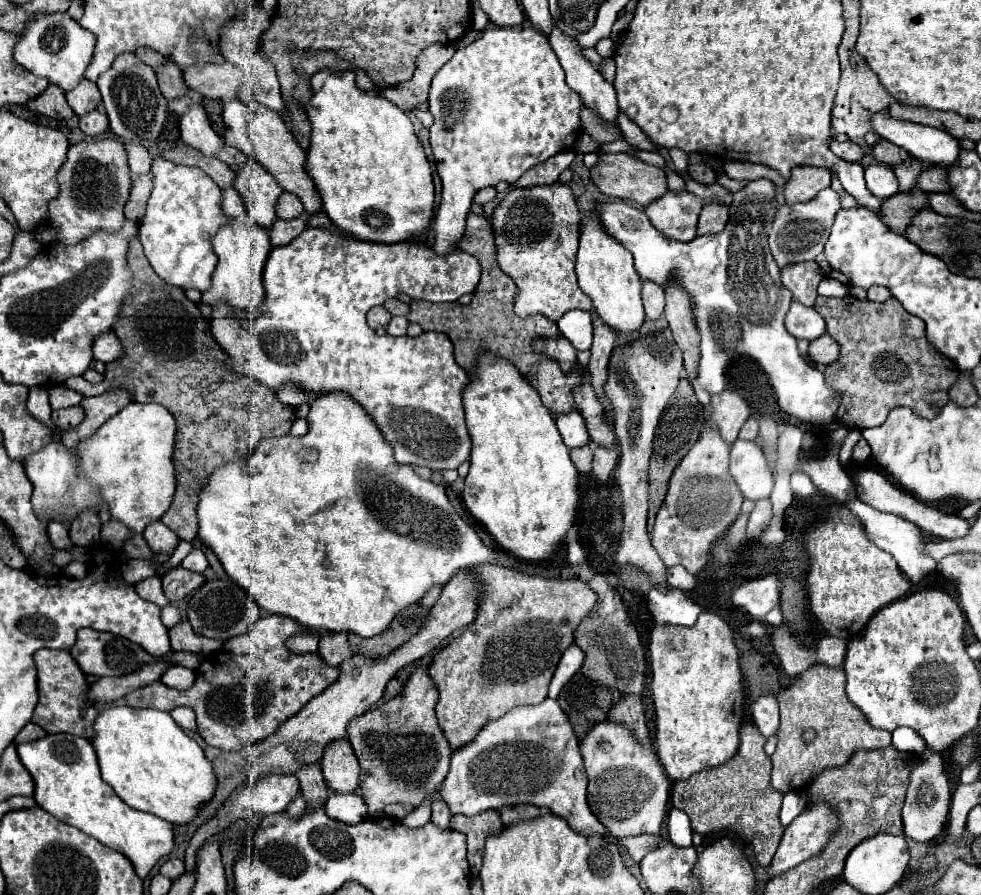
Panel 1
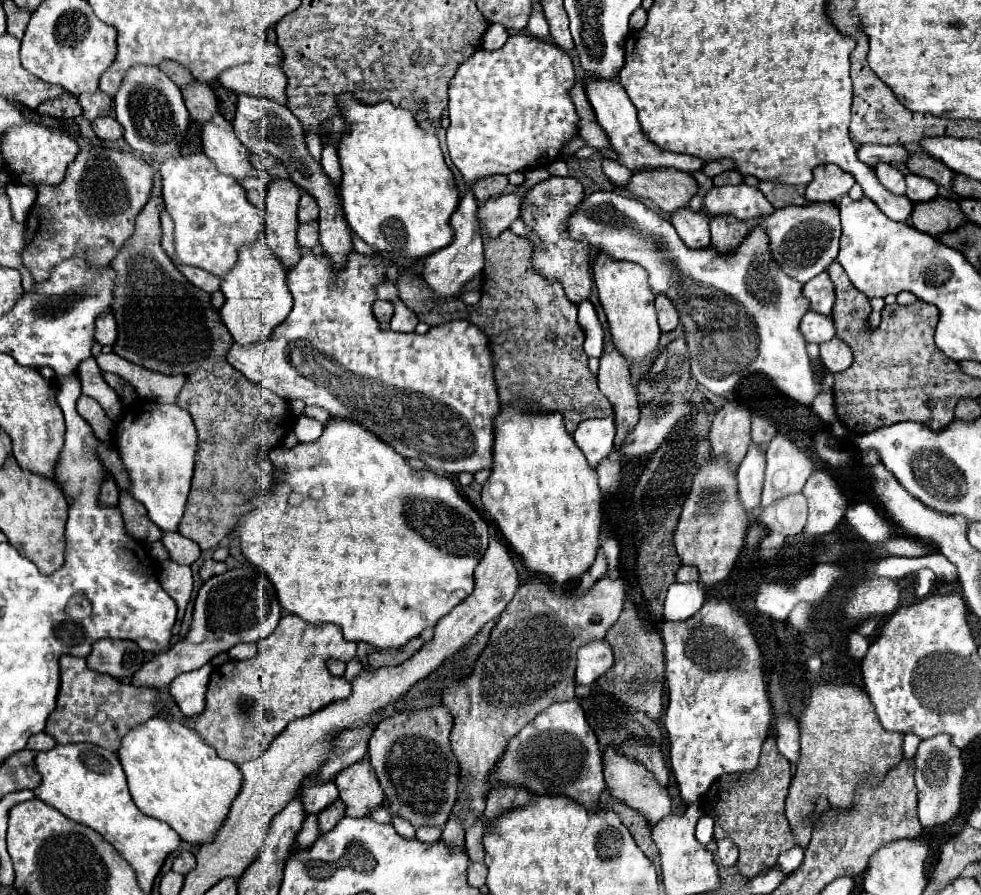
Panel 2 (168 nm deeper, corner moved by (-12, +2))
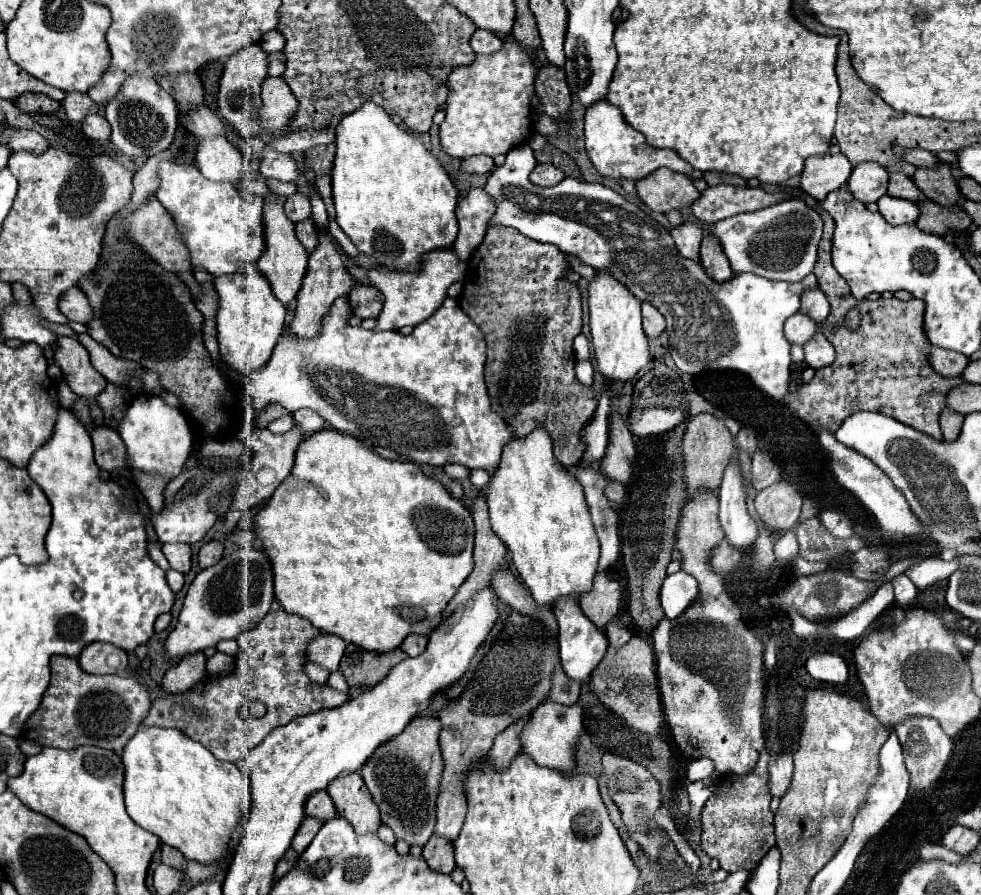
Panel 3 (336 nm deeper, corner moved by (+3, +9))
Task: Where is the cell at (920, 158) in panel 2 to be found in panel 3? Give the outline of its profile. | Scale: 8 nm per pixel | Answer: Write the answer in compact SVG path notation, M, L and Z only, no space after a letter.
M938 163L936 167L918 167L912 179L928 199L940 205L958 205L962 199L948 163Z

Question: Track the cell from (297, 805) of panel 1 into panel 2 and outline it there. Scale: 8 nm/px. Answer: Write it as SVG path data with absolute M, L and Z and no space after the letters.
M309 814L305 824L303 824L303 830L299 832L297 836L297 848L299 850L307 850L315 844L315 840L319 838L319 830L317 830L317 816L315 814Z

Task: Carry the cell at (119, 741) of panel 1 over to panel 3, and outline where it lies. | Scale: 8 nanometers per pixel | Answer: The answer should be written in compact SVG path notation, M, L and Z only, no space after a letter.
M144 727L128 739L122 749L124 763L124 803L128 815L146 831L160 837L162 843L182 851L186 859L198 863L214 863L224 853L232 831L238 827L244 807L250 805L250 779L234 763L218 761L202 743L188 739L178 729L170 727Z

